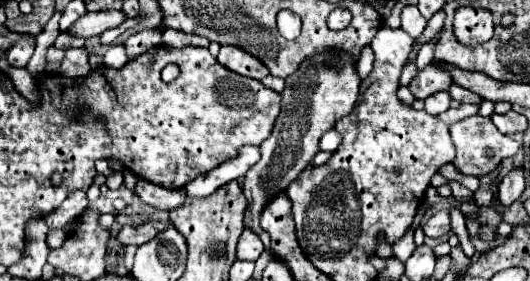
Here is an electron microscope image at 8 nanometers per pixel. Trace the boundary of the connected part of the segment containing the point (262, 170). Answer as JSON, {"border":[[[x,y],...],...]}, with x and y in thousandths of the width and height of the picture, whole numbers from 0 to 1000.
{"border":[[[640,196],[636,210],[640,238],[579,238],[572,224],[560,253],[560,267],[549,267],[538,295],[534,374],[530,409],[523,416],[519,459],[508,495],[492,509],[492,573],[462,623],[458,637],[458,680],[466,701],[466,744],[462,744],[462,808],[474,808],[489,843],[496,843],[500,872],[508,872],[508,836],[492,815],[489,772],[500,744],[504,715],[515,708],[515,694],[534,687],[560,623],[579,601],[591,573],[591,559],[602,537],[602,495],[613,466],[628,459],[632,438],[658,409],[670,381],[674,338],[677,338],[677,274],[674,246],[662,224],[658,196]]]}

